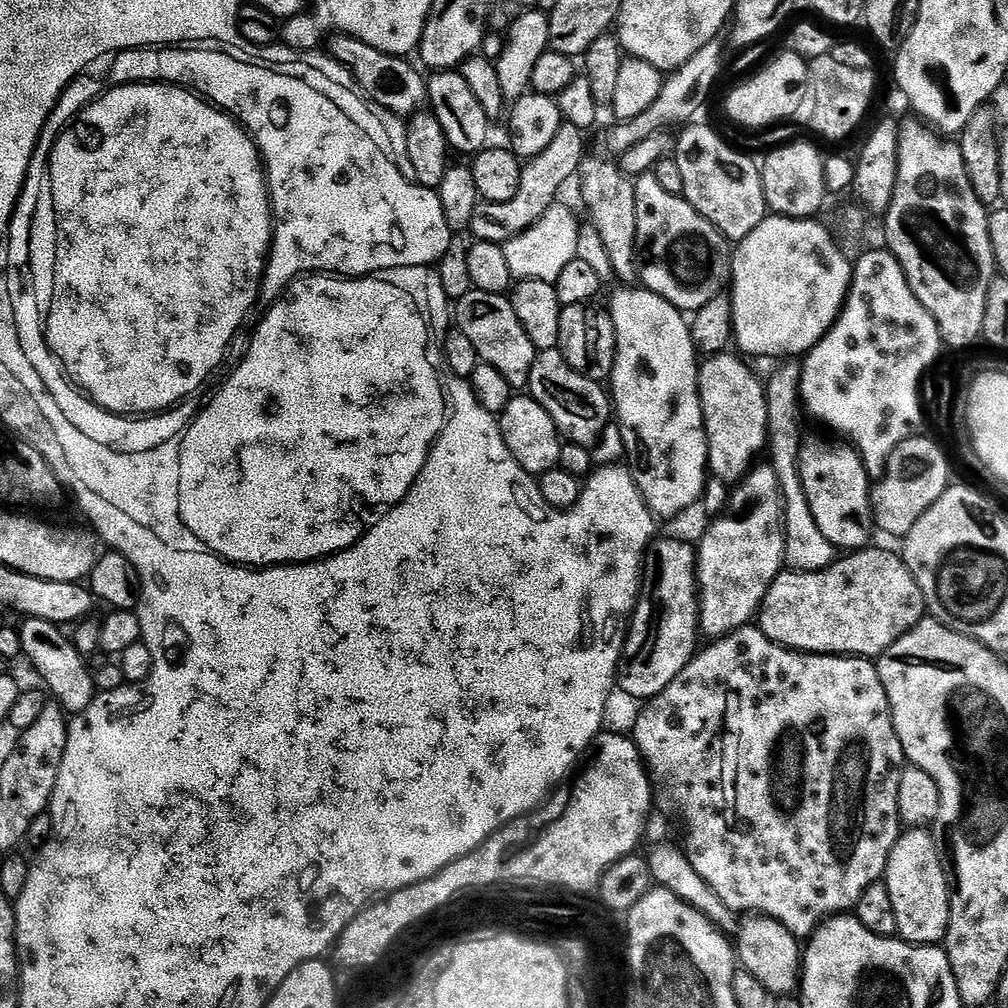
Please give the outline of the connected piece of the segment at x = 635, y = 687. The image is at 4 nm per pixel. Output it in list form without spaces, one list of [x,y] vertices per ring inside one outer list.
[[[657,539],[645,556],[641,594],[630,618],[628,637],[617,669],[617,687],[639,702],[646,702],[661,693],[689,664],[698,650],[696,642],[700,623],[695,571],[695,547],[680,540]]]

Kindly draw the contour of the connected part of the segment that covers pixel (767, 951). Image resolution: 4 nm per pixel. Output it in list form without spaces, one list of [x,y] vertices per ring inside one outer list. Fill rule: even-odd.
[[[756,916],[748,918],[740,928],[740,933],[734,936],[734,947],[741,969],[749,972],[758,980],[765,990],[776,998],[788,998],[799,989],[802,979],[802,944],[797,936],[790,934],[786,926],[782,926],[777,920],[771,920],[768,916]]]

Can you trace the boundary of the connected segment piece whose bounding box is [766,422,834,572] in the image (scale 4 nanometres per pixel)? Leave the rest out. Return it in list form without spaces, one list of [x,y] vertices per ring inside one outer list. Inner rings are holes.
[[[769,423],[766,448],[768,452],[772,451],[770,465],[776,471],[784,497],[784,559],[789,569],[797,572],[817,572],[832,565],[834,549],[830,542],[826,542],[826,538],[822,538],[822,530],[818,530],[818,522],[814,522],[812,512],[808,509],[808,499],[804,496],[804,488],[798,479],[798,453],[801,447],[798,425]]]

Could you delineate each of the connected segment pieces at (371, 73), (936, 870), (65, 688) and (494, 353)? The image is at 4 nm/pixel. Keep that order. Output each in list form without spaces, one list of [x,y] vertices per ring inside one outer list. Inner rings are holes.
[[[332,34],[327,37],[326,52],[351,72],[359,91],[365,97],[378,106],[384,107],[386,111],[401,118],[408,118],[425,107],[428,86],[425,77],[423,75],[420,77],[421,69],[415,63],[412,65],[411,59],[391,56],[382,50],[374,50],[374,46],[343,34]]]
[[[922,828],[905,831],[898,838],[882,877],[882,882],[890,890],[890,902],[894,902],[894,918],[896,919],[896,930],[899,939],[903,940],[905,944],[936,946],[943,941],[948,932],[950,881],[946,875],[944,865],[940,863],[936,845],[937,841],[931,831]]]
[[[31,620],[24,630],[22,652],[32,663],[32,668],[44,679],[43,687],[50,693],[51,699],[65,713],[75,714],[86,710],[92,704],[94,685],[92,672],[87,668],[85,657],[75,648],[73,641],[66,635],[65,629],[59,624],[51,624],[45,620]]]
[[[475,290],[466,293],[455,301],[454,324],[470,342],[474,342],[476,355],[483,363],[494,366],[514,390],[527,389],[530,366],[534,364],[538,350],[530,342],[522,322],[518,322],[518,314],[514,314],[514,306],[507,295]]]

